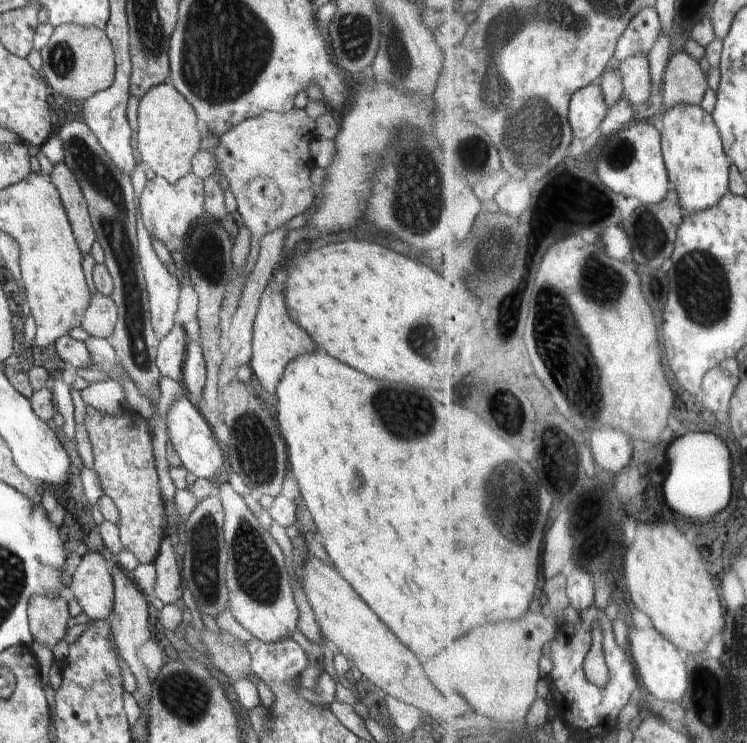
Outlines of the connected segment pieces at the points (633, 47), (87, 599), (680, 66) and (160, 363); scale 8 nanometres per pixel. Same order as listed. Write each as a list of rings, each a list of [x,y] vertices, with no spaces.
[[[646,6],[620,38],[615,58],[622,63],[640,52],[649,55],[662,34],[662,26],[657,6]]]
[[[86,553],[72,574],[70,590],[90,620],[106,619],[112,612],[113,578],[100,553]]]
[[[680,52],[671,58],[661,93],[665,109],[682,104],[700,106],[709,90],[709,75],[704,74],[700,61],[690,52]]]
[[[175,323],[174,328],[159,340],[155,365],[158,366],[161,376],[181,382],[187,337],[184,328]]]

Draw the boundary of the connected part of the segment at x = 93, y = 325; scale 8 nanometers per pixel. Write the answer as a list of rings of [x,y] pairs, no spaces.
[[[97,291],[90,293],[90,306],[83,312],[80,326],[89,335],[106,340],[114,334],[117,316],[118,309],[111,297]]]

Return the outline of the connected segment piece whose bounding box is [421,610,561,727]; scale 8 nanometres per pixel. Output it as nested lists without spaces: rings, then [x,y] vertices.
[[[530,611],[530,616],[526,616],[524,620],[520,619],[518,622],[506,620],[502,624],[488,624],[488,626],[476,628],[474,632],[470,632],[470,636],[464,636],[458,642],[456,650],[454,650],[454,646],[448,646],[448,650],[442,650],[438,656],[432,656],[430,660],[422,660],[421,665],[428,674],[428,680],[440,692],[462,694],[474,709],[475,718],[484,720],[480,714],[486,714],[498,722],[506,722],[508,727],[514,722],[526,724],[530,708],[534,706],[534,702],[538,698],[538,682],[540,682],[540,678],[543,678],[542,672],[540,672],[540,660],[542,660],[542,656],[546,656],[544,646],[548,642],[552,643],[560,627],[556,617],[548,611]]]

